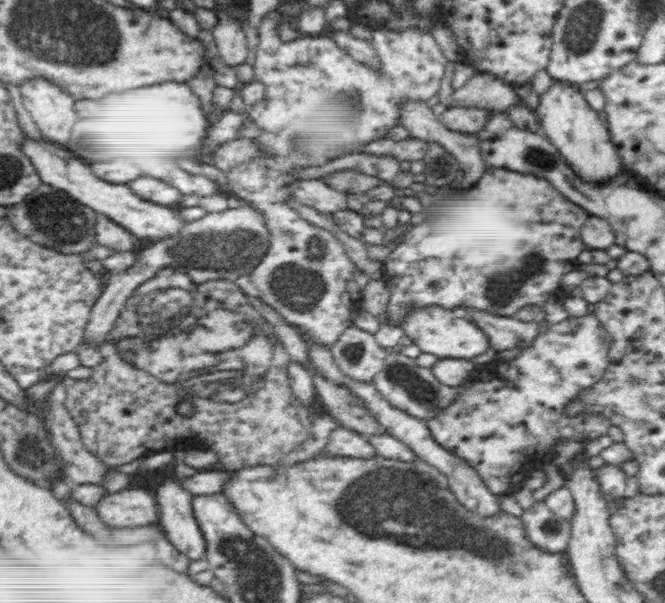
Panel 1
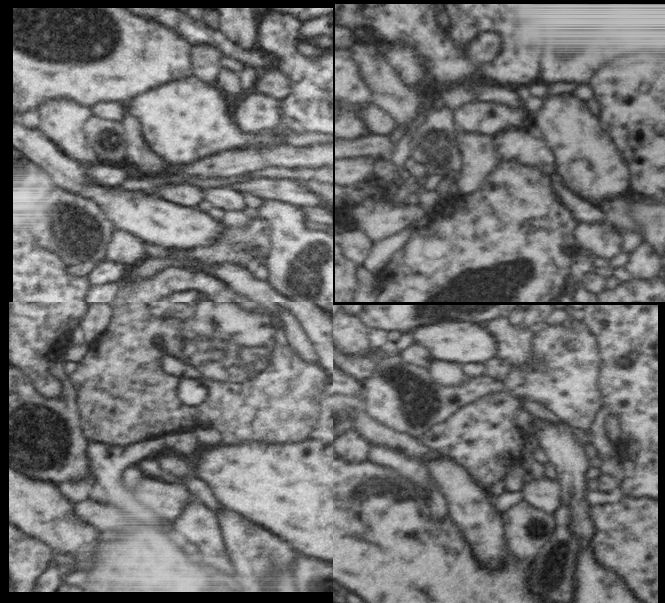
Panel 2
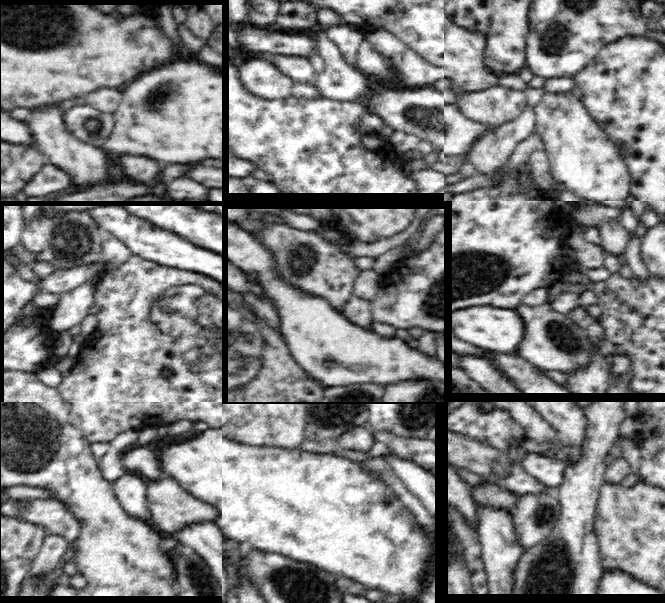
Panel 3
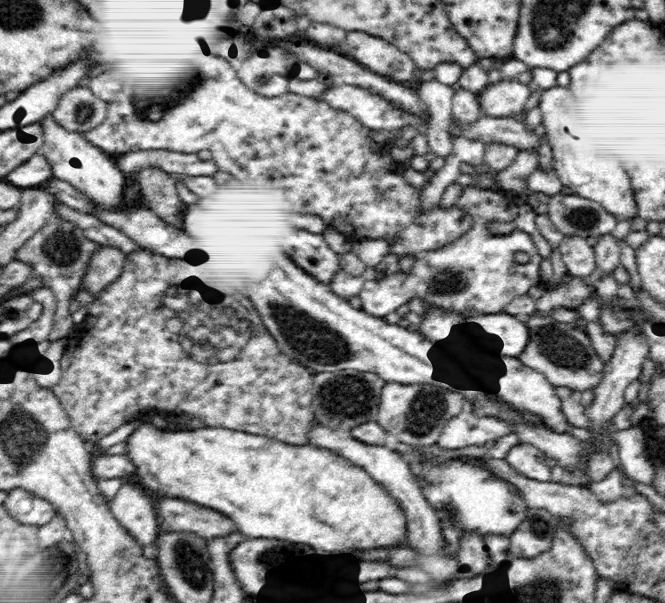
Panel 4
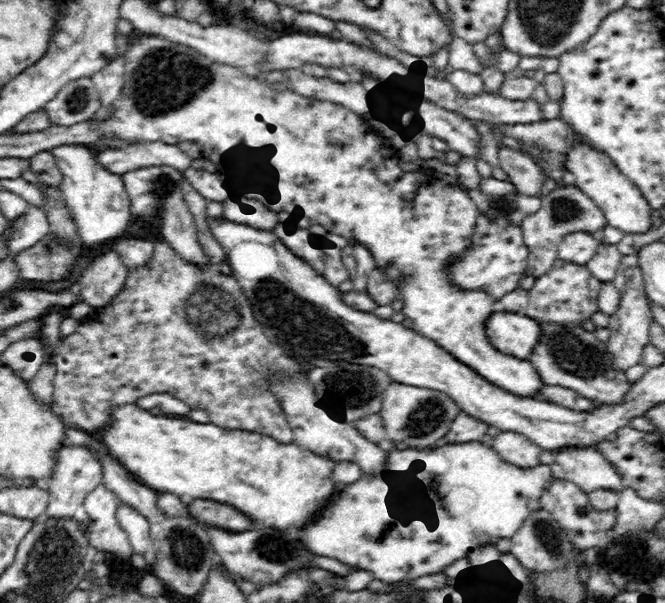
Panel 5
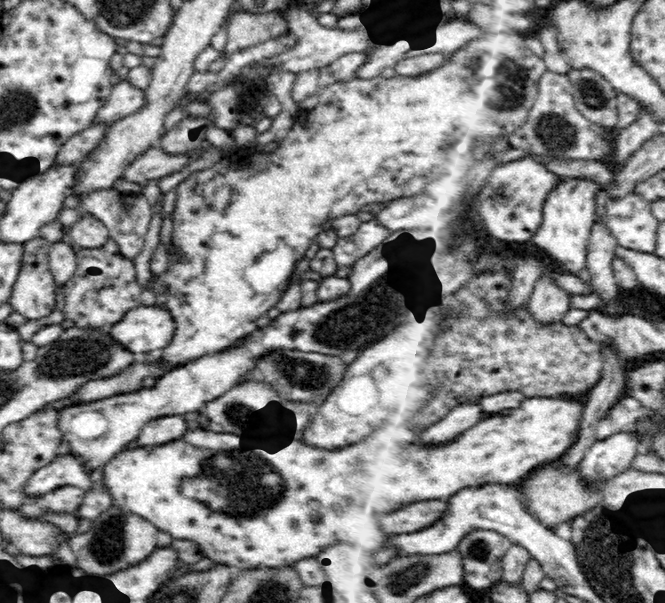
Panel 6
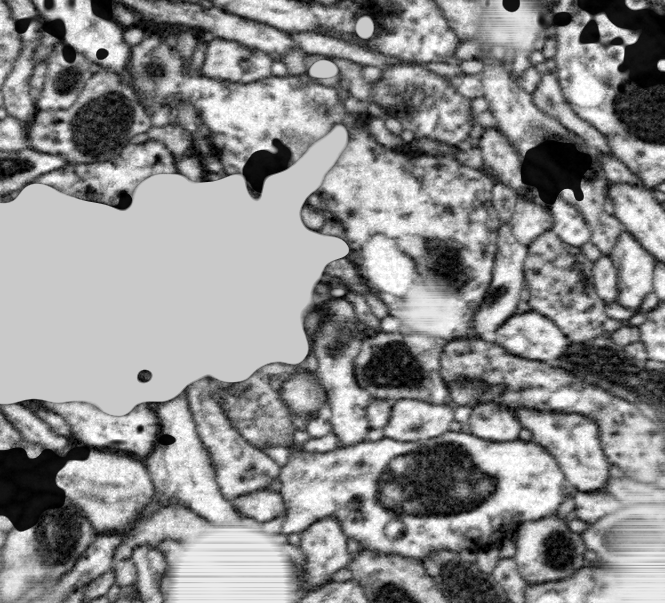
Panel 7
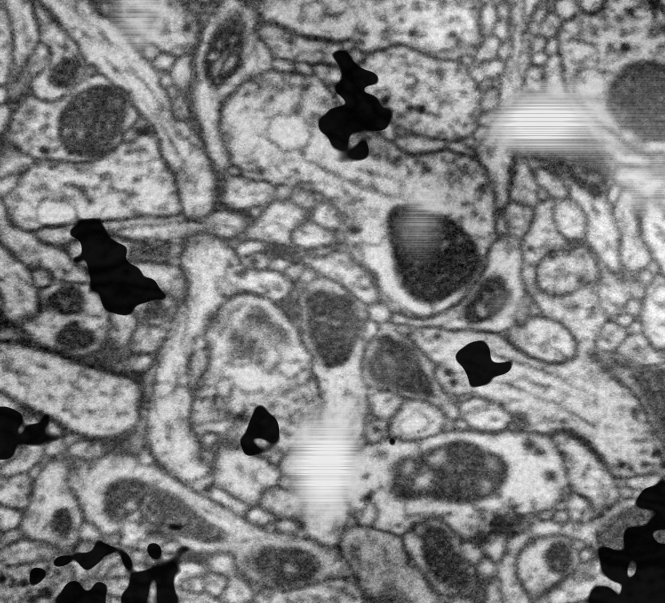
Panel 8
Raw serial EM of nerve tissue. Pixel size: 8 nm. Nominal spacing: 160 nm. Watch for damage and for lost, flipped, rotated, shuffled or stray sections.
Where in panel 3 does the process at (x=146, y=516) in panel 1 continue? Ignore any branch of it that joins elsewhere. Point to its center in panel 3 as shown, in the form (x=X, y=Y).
(x=170, y=507)

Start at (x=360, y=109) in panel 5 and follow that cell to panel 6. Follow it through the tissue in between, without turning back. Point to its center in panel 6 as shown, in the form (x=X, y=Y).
(x=448, y=37)

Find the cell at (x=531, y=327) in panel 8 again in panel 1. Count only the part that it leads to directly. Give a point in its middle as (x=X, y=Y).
(x=435, y=329)

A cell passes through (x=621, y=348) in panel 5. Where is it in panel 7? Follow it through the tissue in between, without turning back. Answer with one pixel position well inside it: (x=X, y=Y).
(x=635, y=266)

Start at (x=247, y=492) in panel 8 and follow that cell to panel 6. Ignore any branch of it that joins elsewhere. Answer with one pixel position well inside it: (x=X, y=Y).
(x=459, y=419)

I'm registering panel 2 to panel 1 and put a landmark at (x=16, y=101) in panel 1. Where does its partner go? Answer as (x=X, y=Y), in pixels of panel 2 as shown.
(x=28, y=108)

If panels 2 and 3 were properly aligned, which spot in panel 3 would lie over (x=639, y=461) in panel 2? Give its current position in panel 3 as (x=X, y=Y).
(x=651, y=448)

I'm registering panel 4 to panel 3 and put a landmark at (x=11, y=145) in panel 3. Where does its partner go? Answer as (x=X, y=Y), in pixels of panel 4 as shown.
(x=10, y=140)

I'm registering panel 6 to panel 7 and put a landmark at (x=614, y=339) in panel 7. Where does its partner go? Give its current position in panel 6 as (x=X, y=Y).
(x=52, y=333)

